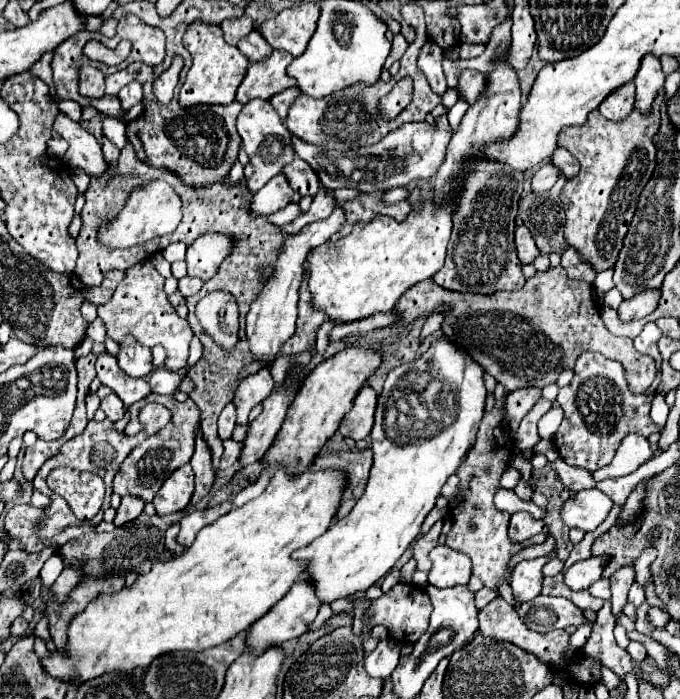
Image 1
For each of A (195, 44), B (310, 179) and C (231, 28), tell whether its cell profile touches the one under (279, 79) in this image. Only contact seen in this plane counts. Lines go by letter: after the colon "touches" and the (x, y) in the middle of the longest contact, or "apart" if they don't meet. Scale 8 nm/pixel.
A: touches (242, 80)
B: apart
C: apart

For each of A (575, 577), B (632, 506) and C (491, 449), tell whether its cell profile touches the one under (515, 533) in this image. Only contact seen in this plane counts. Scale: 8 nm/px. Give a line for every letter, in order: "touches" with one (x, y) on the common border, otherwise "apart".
A: apart
B: apart
C: touches (515, 541)

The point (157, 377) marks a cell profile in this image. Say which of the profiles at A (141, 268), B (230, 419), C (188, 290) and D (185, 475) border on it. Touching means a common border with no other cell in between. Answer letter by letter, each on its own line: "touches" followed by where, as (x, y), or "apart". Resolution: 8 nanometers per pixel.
A: touches (170, 369)
B: apart
C: apart
D: apart

